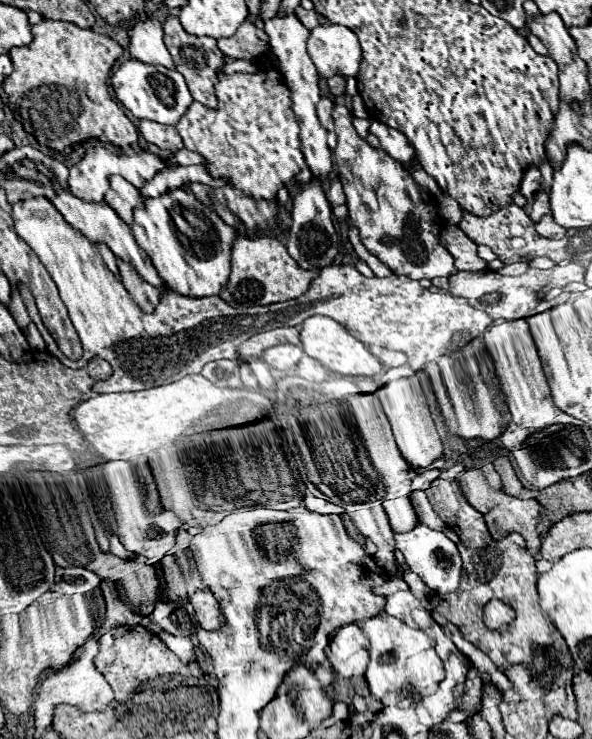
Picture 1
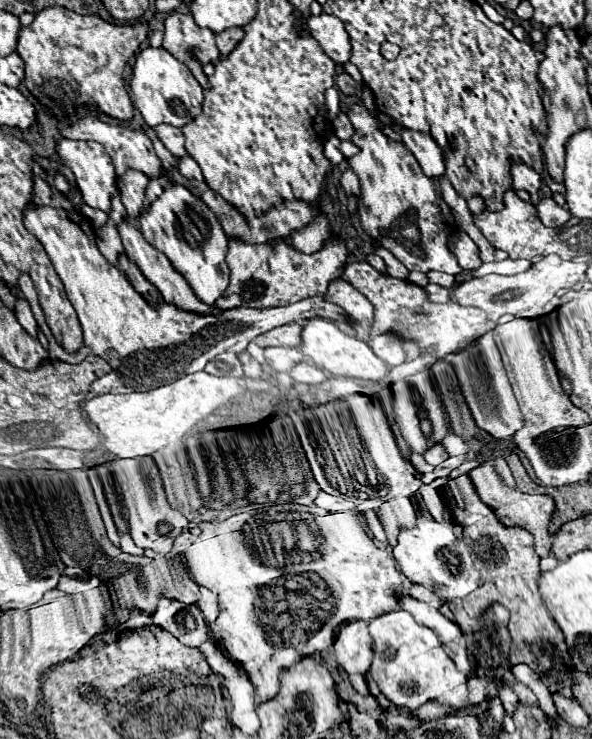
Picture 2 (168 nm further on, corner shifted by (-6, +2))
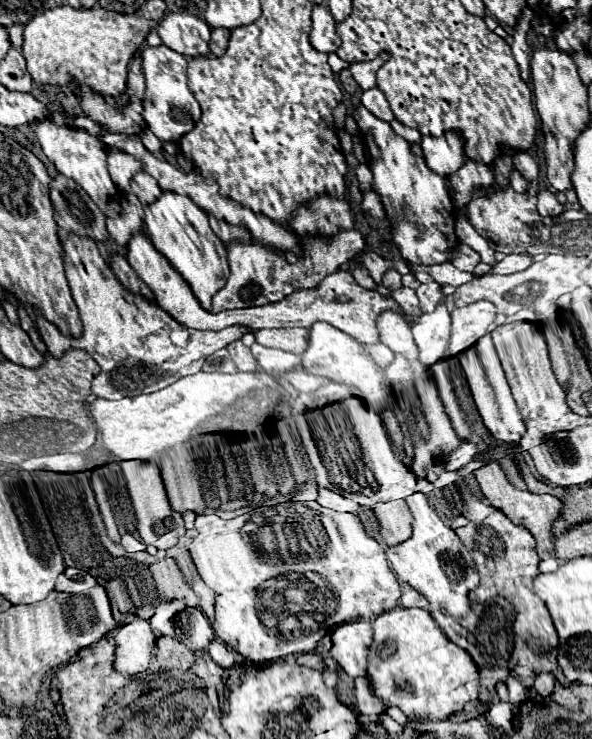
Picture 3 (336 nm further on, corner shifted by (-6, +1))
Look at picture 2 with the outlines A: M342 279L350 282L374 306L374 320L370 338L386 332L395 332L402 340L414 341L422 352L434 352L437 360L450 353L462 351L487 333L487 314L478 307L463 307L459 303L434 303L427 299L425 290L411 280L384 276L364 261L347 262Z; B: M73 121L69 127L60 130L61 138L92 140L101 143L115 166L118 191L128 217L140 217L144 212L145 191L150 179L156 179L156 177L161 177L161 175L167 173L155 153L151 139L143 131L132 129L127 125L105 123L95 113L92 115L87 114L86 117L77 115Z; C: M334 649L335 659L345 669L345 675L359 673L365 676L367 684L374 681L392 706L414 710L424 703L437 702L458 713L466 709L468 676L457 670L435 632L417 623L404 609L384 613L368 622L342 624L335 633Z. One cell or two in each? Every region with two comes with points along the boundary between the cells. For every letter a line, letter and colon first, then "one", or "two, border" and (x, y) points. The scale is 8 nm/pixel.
A: one
B: two, border (150, 178), (140, 170), (129, 168), (118, 181)
C: two, border (368, 622), (367, 628), (372, 639), (373, 656), (365, 675)

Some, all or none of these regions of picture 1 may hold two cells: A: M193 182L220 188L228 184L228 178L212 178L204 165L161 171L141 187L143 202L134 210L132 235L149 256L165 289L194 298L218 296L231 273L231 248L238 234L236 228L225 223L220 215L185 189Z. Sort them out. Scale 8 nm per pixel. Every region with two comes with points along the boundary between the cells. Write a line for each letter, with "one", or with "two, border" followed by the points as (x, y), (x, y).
A: two, border (184, 189), (182, 187), (175, 188), (154, 197), (147, 197), (143, 201)

